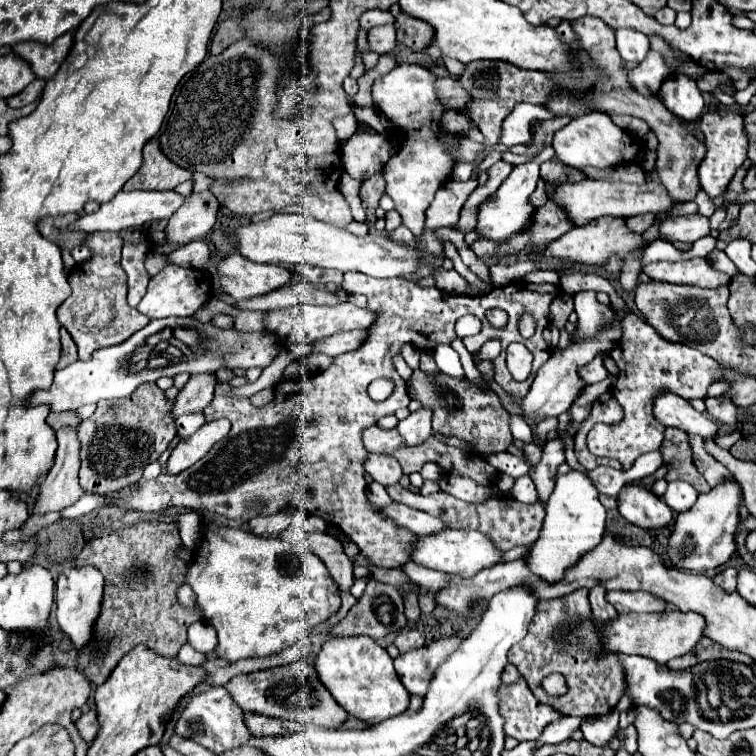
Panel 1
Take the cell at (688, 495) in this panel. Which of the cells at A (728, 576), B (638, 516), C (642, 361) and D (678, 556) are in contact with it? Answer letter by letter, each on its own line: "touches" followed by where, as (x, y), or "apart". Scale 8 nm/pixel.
A: apart
B: touches (666, 504)
C: apart
D: touches (691, 505)

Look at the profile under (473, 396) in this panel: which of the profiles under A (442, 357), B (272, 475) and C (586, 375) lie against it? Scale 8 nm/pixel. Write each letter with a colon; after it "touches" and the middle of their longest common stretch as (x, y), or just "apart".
A: touches (449, 374)
B: touches (406, 391)
C: apart

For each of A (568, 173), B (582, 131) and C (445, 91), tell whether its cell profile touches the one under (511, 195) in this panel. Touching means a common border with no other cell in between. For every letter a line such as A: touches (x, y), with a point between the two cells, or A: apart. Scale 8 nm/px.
A: touches (544, 162)
B: touches (553, 149)
C: apart

